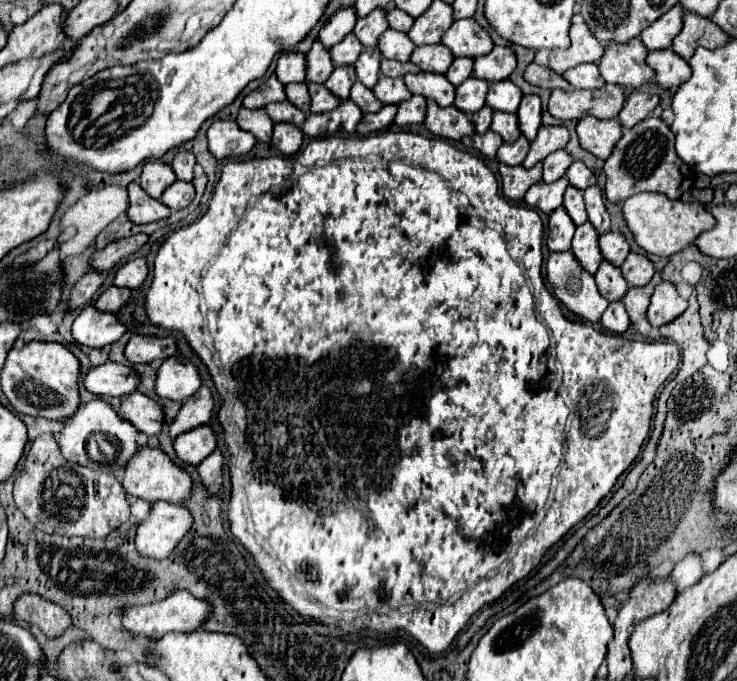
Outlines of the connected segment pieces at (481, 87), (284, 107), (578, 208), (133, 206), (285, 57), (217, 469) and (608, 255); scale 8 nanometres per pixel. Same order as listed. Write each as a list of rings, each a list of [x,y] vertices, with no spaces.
[[[471,76],[463,84],[457,86],[457,96],[455,96],[455,106],[467,114],[473,114],[485,106],[485,96],[489,92],[489,82]]]
[[[271,102],[265,106],[265,110],[273,122],[291,122],[297,128],[301,128],[301,124],[305,122],[305,114],[289,102]]]
[[[567,186],[565,190],[565,198],[563,198],[563,206],[569,212],[571,220],[579,226],[583,222],[587,222],[587,212],[585,212],[585,200],[583,200],[583,190],[575,188],[575,186]]]
[[[137,182],[129,184],[129,210],[127,210],[127,216],[135,224],[149,224],[149,222],[167,218],[169,214],[171,214],[171,208],[167,208],[161,200],[155,200],[149,194],[145,194],[143,188]]]
[[[283,52],[279,56],[275,74],[277,74],[277,78],[283,84],[305,82],[305,76],[307,76],[307,56],[303,52]]]
[[[215,450],[199,464],[199,474],[203,478],[203,484],[209,486],[213,494],[223,484],[223,462],[225,462],[225,456],[221,454],[221,450]]]
[[[609,230],[609,232],[601,234],[599,246],[601,246],[603,258],[615,266],[621,266],[629,254],[629,244],[627,244],[627,238],[623,236],[621,230]]]

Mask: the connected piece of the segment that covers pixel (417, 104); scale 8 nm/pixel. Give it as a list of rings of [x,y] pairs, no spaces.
[[[413,96],[399,104],[395,124],[399,124],[399,126],[419,124],[425,120],[425,112],[427,112],[427,100],[423,96]]]

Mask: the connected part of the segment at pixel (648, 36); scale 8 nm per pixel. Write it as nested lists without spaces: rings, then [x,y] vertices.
[[[675,4],[669,12],[665,12],[659,20],[655,20],[649,28],[645,28],[645,32],[641,32],[641,40],[645,42],[649,50],[669,48],[673,38],[683,28],[683,18],[685,18],[685,12],[681,4]]]

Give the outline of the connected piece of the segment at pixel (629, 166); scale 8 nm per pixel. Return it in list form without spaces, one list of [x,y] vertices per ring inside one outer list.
[[[645,118],[637,126],[623,130],[623,138],[615,144],[611,156],[603,166],[607,174],[605,196],[611,202],[623,202],[631,194],[661,192],[669,198],[679,198],[693,186],[695,172],[675,152],[675,136],[661,118]]]

